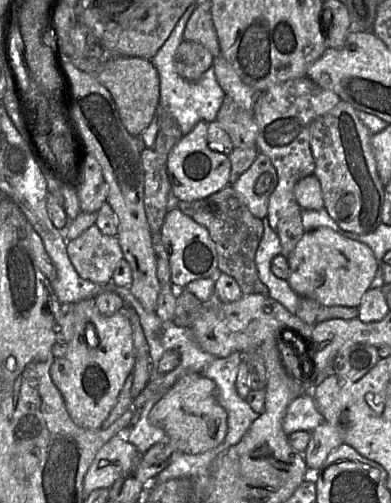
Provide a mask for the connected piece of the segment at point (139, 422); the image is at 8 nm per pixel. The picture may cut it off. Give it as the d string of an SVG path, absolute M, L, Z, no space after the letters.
M163 393L155 394L142 408L141 413L135 414L131 420L127 441L137 448L140 455L144 455L152 446L166 437L162 428L149 422L149 413L162 395Z

